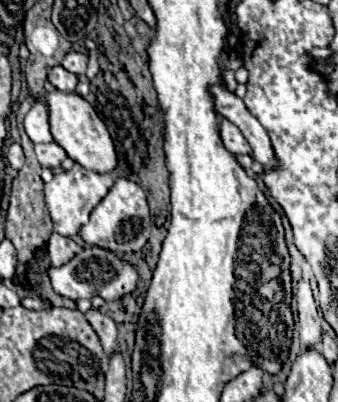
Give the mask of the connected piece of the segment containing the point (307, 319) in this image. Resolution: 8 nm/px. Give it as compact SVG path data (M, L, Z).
M300 280L296 284L296 302L298 302L298 318L300 318L300 340L304 348L316 348L320 342L320 314L314 304L314 296L308 280Z

